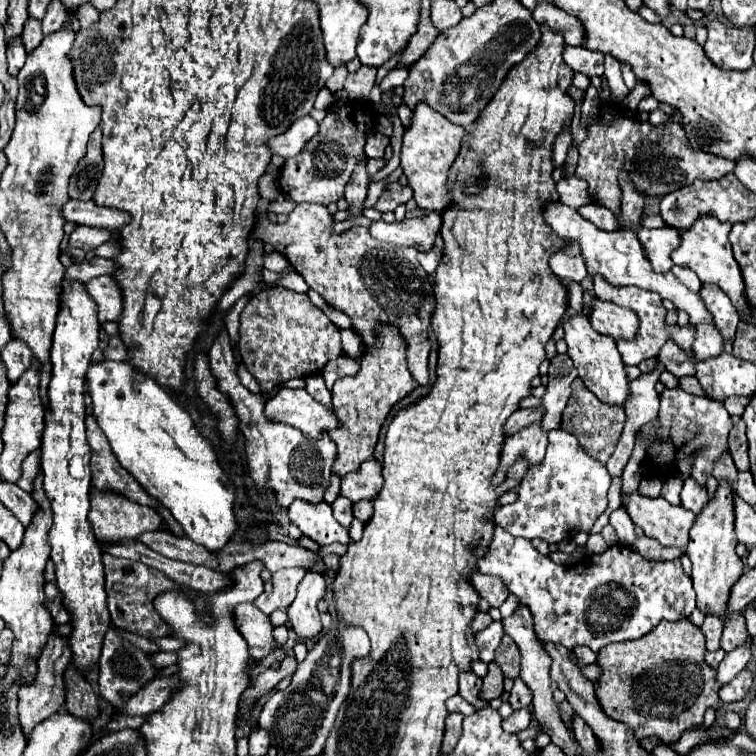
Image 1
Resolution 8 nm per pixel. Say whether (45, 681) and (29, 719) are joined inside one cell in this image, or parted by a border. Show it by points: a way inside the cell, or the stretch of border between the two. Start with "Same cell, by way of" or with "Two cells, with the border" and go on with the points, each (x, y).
Same cell, by way of (41, 702)

